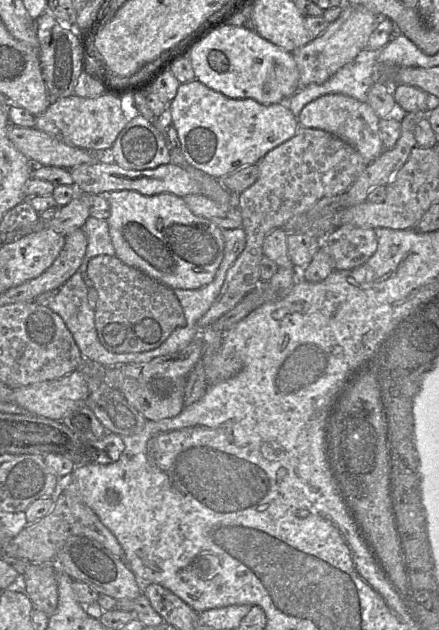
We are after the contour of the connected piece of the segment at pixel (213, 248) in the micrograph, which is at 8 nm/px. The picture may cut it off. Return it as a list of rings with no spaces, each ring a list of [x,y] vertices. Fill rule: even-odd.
[[[114,191],[103,196],[110,206],[110,216],[106,220],[108,224],[109,235],[115,249],[115,256],[126,265],[133,267],[143,274],[148,275],[154,280],[168,286],[172,290],[175,289],[198,289],[209,284],[215,277],[215,274],[222,262],[224,256],[224,239],[222,229],[211,221],[195,215],[181,197],[170,193],[161,193],[152,196],[142,195],[135,191]]]

